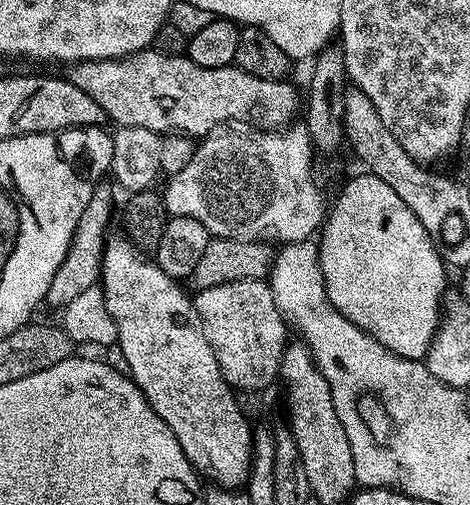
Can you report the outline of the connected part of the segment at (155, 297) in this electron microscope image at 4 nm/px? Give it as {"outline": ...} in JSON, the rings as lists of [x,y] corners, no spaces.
{"outline":[[[127,235],[109,236],[104,247],[104,258],[102,259],[102,267],[100,268],[99,284],[104,291],[104,298],[107,301],[107,310],[114,319],[116,324],[116,344],[122,347],[122,355],[126,355],[126,363],[128,364],[128,373],[136,386],[144,392],[146,399],[150,403],[150,407],[154,407],[154,411],[162,419],[162,423],[166,423],[166,427],[170,427],[170,431],[174,431],[174,439],[178,439],[178,443],[182,447],[182,451],[186,455],[186,459],[194,468],[201,478],[210,480],[221,489],[234,489],[243,486],[248,480],[248,468],[252,466],[251,452],[251,426],[250,421],[245,417],[238,403],[235,402],[236,394],[228,380],[222,375],[222,371],[218,367],[218,359],[214,355],[214,351],[210,347],[210,343],[204,334],[202,323],[196,314],[196,307],[191,296],[184,294],[184,289],[179,280],[170,275],[166,275],[166,271],[162,271],[156,266],[155,260],[149,259],[145,254],[137,249],[135,243],[131,241]]]}

